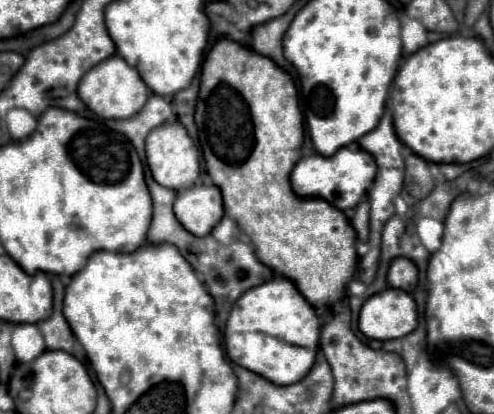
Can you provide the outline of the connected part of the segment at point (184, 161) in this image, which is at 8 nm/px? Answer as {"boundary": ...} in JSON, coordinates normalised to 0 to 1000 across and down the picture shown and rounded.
{"boundary":[[[330,297],[322,307],[314,307],[302,331],[298,331],[298,399],[314,428],[314,437],[322,437],[322,447],[366,461],[383,447],[391,447],[391,437],[399,437],[403,428],[403,360],[395,355],[391,336],[383,331],[379,312],[366,297]]]}

